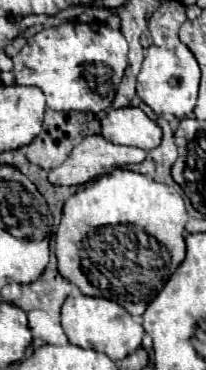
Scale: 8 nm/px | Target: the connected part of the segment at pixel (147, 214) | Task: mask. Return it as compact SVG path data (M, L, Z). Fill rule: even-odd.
M116 168L110 174L88 182L82 190L70 194L64 200L62 210L64 214L60 216L54 240L54 256L60 278L74 284L84 296L106 298L122 304L130 316L138 318L144 306L164 288L166 280L174 274L184 258L182 230L188 218L184 200L170 192L164 184L152 182L142 174Z

